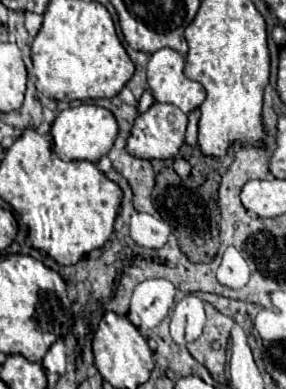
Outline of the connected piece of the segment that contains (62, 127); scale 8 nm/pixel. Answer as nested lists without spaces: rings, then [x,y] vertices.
[[[81,104],[76,108],[62,110],[50,130],[54,138],[54,150],[64,162],[70,162],[70,160],[98,162],[102,156],[110,152],[116,140],[116,132],[118,132],[118,124],[112,112],[95,104]]]

